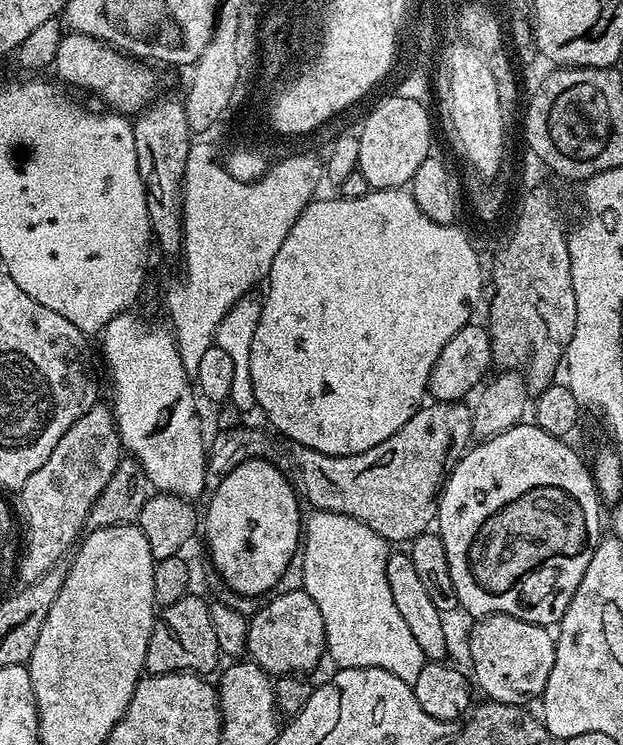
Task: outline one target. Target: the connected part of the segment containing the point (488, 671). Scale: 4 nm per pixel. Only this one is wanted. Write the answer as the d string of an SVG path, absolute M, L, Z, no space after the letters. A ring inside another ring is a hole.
M485 616L477 619L472 628L472 637L468 640L468 652L472 655L472 672L474 684L480 688L489 700L497 700L503 704L523 705L531 696L539 697L546 686L546 678L550 678L550 670L554 667L556 657L556 641L553 633L545 625L531 624L513 616Z

